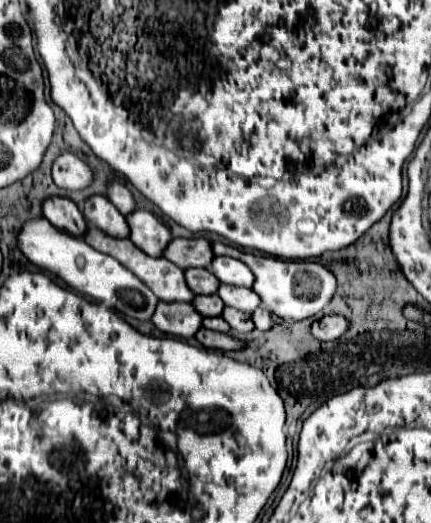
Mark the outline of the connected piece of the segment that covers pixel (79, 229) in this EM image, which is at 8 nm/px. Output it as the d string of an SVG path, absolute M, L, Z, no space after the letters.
M49 197L43 201L43 217L47 217L55 227L81 237L87 231L87 221L77 205L67 197Z

